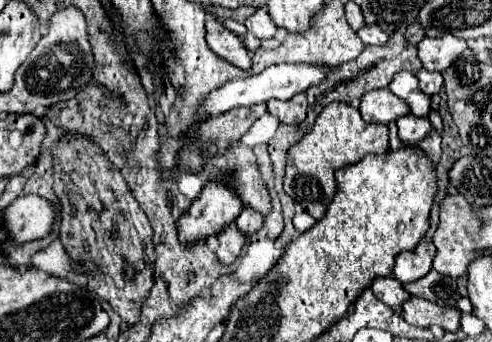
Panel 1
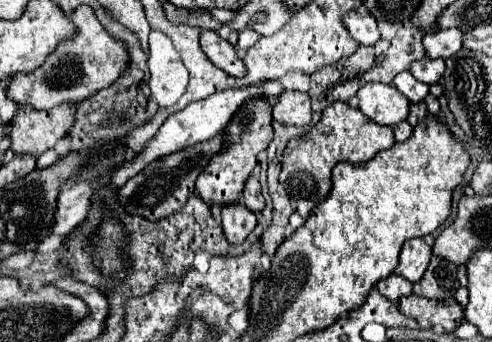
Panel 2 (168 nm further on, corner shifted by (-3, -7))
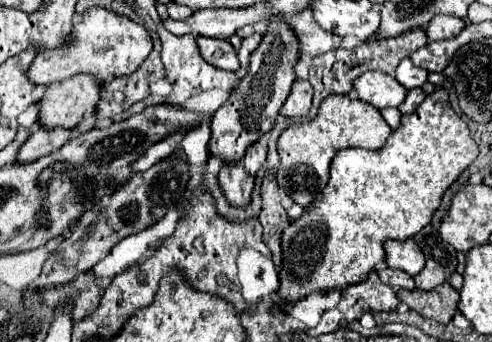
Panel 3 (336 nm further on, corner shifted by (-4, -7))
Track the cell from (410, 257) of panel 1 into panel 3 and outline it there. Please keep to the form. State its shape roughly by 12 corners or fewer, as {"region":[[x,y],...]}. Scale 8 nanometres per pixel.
{"region":[[414,239],[384,243],[386,265],[418,275],[424,253]]}

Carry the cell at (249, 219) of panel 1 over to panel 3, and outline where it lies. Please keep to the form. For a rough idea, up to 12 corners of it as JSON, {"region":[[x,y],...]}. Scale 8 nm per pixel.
{"region":[[260,141],[248,147],[242,163],[256,175],[266,161],[266,147]]}

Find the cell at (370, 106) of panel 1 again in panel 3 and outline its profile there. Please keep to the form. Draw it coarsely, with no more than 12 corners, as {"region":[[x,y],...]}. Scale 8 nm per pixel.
{"region":[[392,75],[356,77],[358,99],[376,109],[400,107],[406,89]]}

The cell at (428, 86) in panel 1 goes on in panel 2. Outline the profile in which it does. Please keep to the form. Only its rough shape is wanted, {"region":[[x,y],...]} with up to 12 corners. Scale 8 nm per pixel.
{"region":[[421,59],[411,65],[417,81],[439,83],[445,61]]}

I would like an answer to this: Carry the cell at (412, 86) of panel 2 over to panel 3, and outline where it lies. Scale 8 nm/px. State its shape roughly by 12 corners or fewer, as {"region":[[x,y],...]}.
{"region":[[408,57],[396,67],[396,79],[406,87],[422,87],[428,71]]}

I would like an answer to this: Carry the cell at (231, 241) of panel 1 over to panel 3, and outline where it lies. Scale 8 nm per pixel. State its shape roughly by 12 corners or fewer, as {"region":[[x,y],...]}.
{"region":[[224,163],[218,181],[232,205],[250,203],[254,179],[242,163]]}

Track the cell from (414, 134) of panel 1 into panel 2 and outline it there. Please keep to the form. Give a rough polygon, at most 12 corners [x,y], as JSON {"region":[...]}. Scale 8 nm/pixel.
{"region":[[425,103],[411,105],[407,123],[415,127],[429,115]]}

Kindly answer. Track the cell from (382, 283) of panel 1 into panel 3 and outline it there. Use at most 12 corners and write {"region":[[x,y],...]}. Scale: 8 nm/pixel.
{"region":[[382,265],[376,273],[394,289],[412,289],[414,279],[402,269]]}

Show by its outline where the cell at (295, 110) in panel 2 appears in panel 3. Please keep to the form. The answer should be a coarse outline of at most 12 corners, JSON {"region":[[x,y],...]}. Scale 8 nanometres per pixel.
{"region":[[296,79],[280,113],[306,117],[312,85]]}

